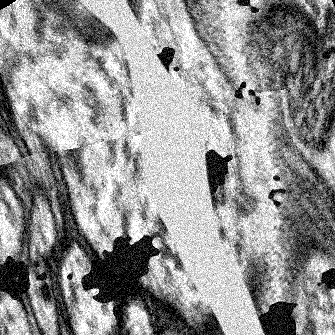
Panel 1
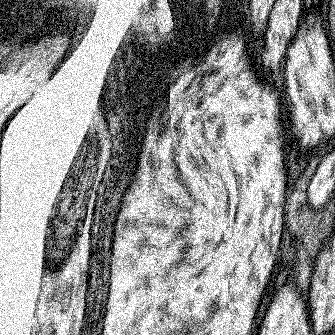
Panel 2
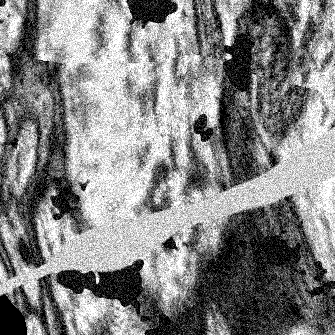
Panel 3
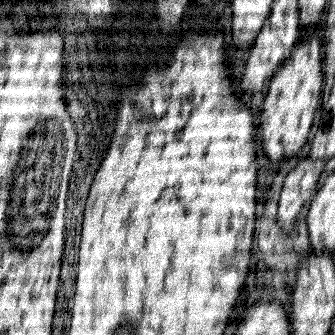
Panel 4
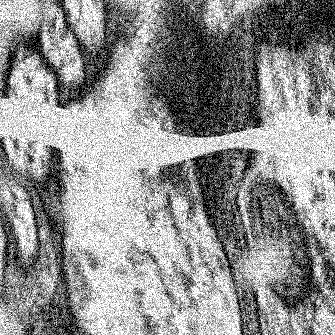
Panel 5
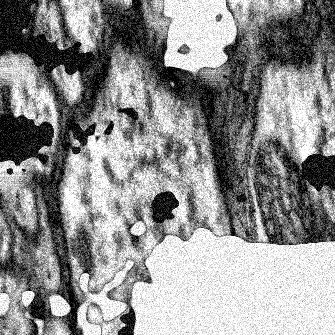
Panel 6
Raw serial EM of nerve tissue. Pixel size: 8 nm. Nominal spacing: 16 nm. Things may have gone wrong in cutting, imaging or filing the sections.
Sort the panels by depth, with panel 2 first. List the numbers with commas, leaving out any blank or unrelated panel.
2, 5, 4, 3, 1, 6

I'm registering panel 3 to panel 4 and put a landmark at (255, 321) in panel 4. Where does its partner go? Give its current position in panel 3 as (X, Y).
(11, 35)

